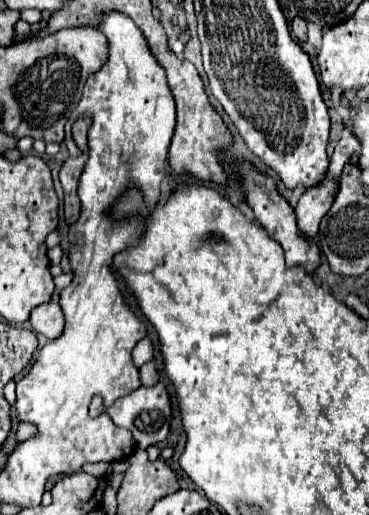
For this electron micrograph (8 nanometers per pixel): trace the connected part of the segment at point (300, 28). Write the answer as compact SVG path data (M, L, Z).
M295 17L293 21L291 21L291 31L293 31L293 35L303 43L303 41L307 41L307 23L301 19L301 17Z

